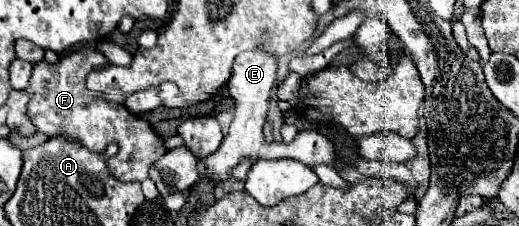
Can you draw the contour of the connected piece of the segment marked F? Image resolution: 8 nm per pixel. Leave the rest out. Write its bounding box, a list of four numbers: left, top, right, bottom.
[27,48,167,182]

